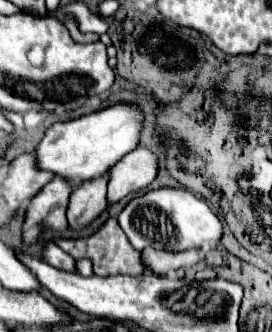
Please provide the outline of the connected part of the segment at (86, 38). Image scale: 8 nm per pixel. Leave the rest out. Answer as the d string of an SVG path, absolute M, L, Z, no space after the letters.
M68 19L68 21L66 21L66 27L68 27L68 31L70 31L70 35L72 35L72 39L74 39L76 43L90 43L94 37L96 37L96 39L100 37L100 35L96 35L96 33L80 33L78 27L76 27L76 23L74 23L74 19Z

